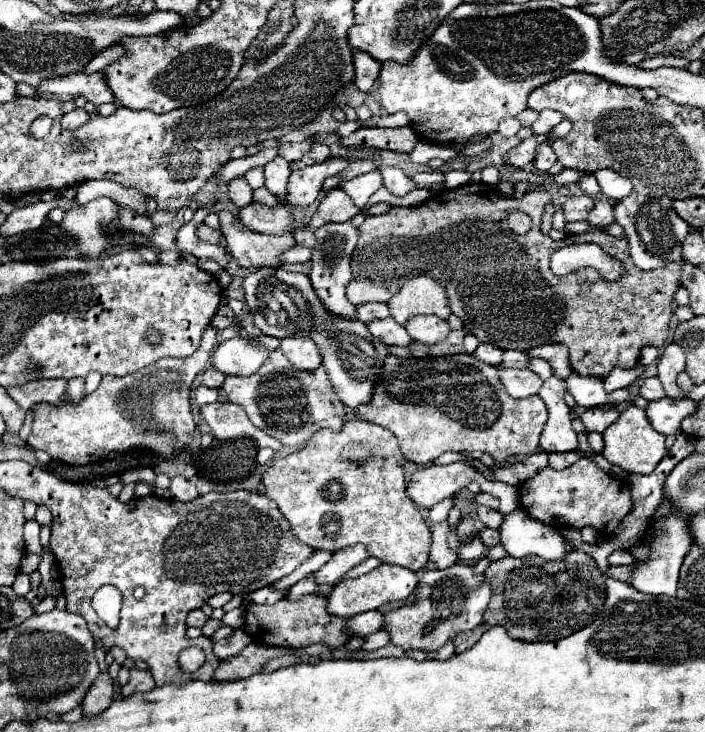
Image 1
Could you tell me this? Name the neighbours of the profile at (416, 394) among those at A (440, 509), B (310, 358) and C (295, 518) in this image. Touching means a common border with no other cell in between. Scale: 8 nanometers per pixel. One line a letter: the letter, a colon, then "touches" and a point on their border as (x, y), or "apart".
A: apart
B: apart
C: touches (387, 430)

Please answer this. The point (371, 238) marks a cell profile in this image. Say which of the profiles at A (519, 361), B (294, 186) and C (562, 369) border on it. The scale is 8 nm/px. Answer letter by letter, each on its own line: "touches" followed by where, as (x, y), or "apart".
A: touches (515, 349)
B: apart
C: touches (557, 342)

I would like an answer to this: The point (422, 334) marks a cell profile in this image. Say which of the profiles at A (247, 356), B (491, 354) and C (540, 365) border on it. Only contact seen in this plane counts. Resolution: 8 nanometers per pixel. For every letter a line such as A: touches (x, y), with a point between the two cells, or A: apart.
A: apart
B: apart
C: apart

